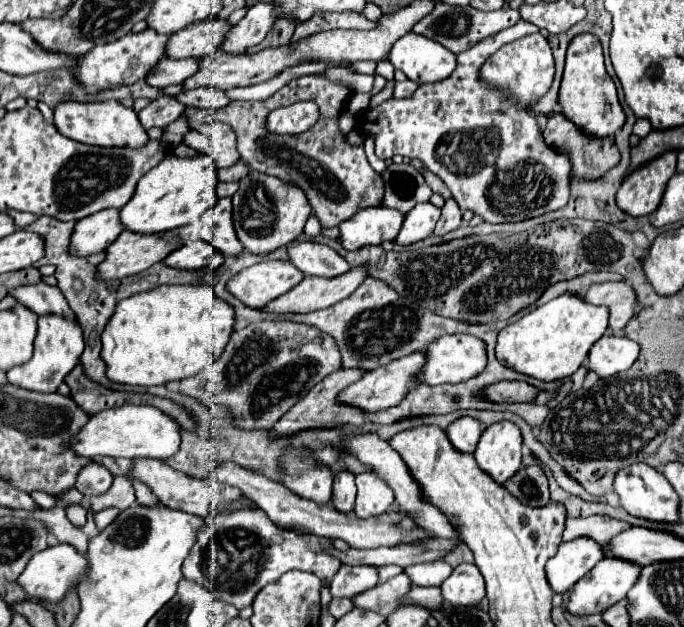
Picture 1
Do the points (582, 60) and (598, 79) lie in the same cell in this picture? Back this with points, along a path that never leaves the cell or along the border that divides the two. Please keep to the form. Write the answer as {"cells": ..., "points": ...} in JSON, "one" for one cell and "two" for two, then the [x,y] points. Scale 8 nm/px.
{"cells":"one","points":[[588,77]]}

